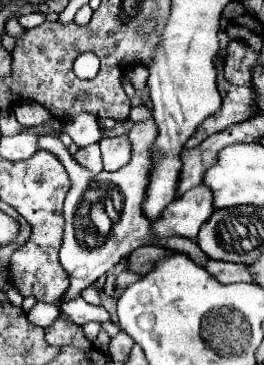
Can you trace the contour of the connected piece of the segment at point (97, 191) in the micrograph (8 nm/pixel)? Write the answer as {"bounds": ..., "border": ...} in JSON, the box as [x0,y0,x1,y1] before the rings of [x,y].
{"bounds":[38,120,209,308],"border":[[[152,120],[138,122],[128,132],[128,140],[132,144],[130,162],[112,174],[102,174],[100,176],[102,186],[96,186],[96,178],[80,178],[80,164],[68,154],[68,148],[58,138],[52,136],[38,138],[38,150],[48,150],[54,156],[58,156],[60,162],[66,166],[72,182],[64,202],[66,228],[64,228],[64,242],[60,248],[60,264],[70,276],[70,288],[56,302],[58,308],[64,302],[70,302],[72,298],[80,296],[84,288],[88,288],[92,282],[96,282],[102,274],[106,274],[112,266],[116,266],[122,258],[126,258],[130,252],[134,252],[140,246],[150,244],[150,246],[162,246],[168,250],[187,253],[202,267],[209,261],[209,257],[191,239],[180,236],[167,238],[154,236],[148,220],[144,220],[140,212],[140,200],[144,200],[144,188],[148,186],[148,148],[152,146],[154,138],[156,138],[156,126],[152,124]]]}

